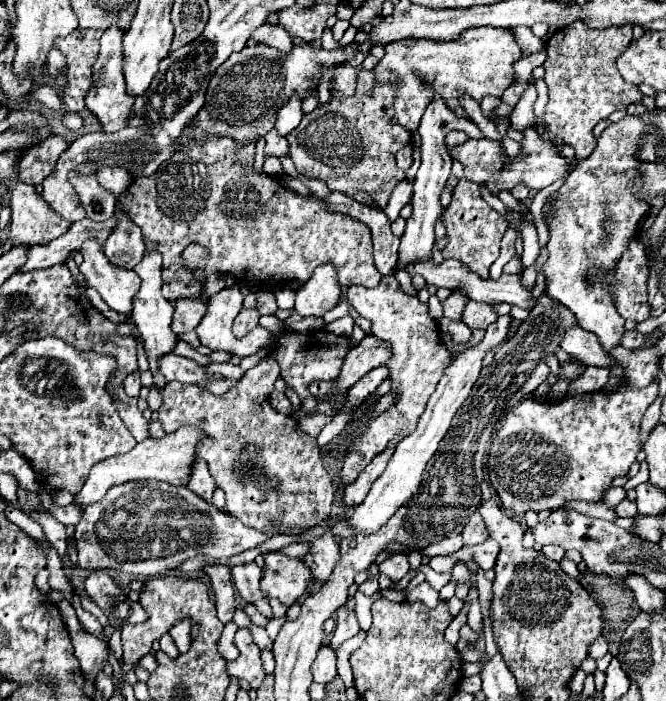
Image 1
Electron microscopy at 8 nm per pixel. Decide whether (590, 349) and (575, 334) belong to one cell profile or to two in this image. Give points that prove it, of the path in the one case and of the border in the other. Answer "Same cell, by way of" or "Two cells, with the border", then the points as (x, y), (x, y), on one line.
Same cell, by way of (579, 346)

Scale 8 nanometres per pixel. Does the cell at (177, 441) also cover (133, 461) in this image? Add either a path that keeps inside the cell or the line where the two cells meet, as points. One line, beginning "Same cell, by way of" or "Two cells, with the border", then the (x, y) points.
Same cell, by way of (155, 450)

